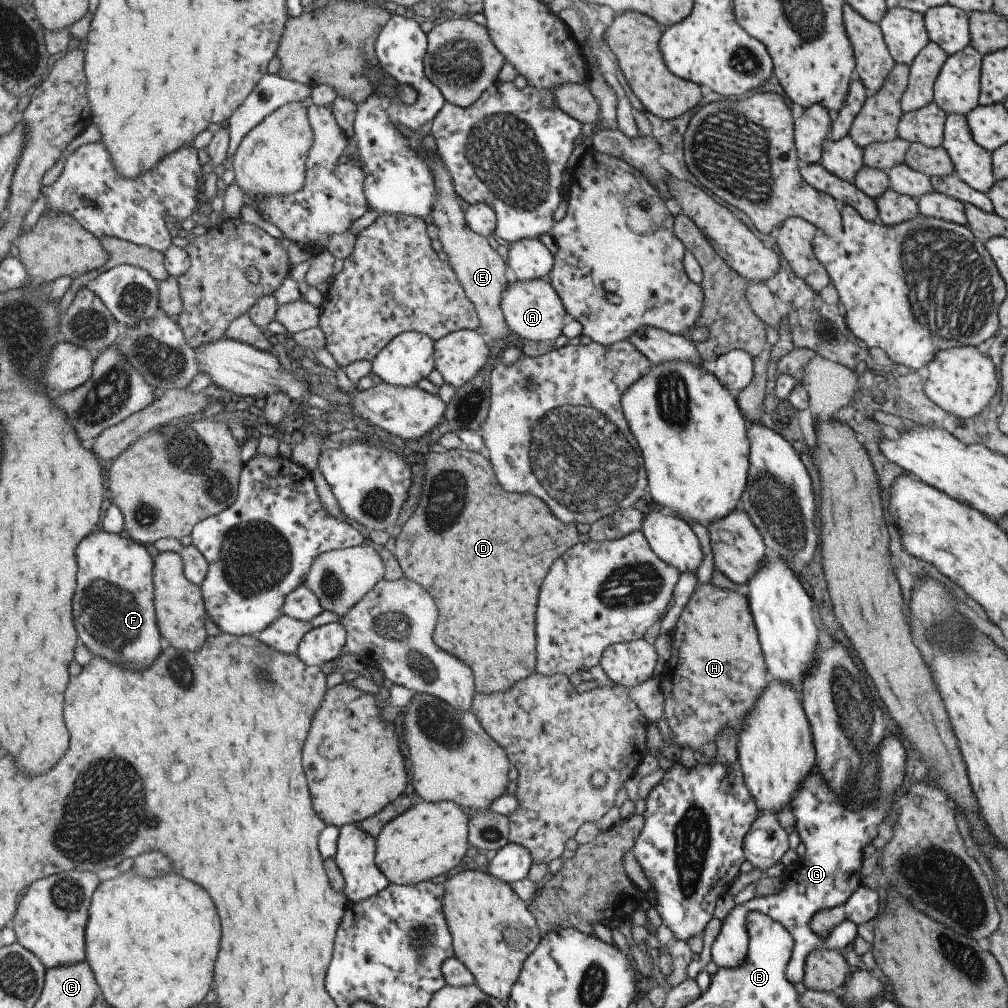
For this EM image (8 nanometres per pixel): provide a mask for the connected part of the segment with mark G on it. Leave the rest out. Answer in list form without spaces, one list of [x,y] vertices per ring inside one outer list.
[[[895,734],[884,736],[878,742],[873,756],[878,795],[872,803],[859,805],[859,808],[847,808],[842,797],[836,797],[820,775],[820,770],[815,767],[815,762],[811,770],[806,772],[789,808],[794,816],[794,830],[805,847],[805,854],[784,868],[779,876],[783,889],[778,894],[753,897],[741,905],[735,905],[722,919],[721,928],[710,947],[711,961],[717,968],[734,967],[744,961],[748,943],[746,917],[755,912],[782,924],[791,935],[794,948],[784,968],[784,977],[791,984],[802,982],[804,962],[809,952],[817,948],[838,951],[854,941],[856,924],[851,921],[842,921],[826,938],[819,938],[809,929],[809,920],[820,910],[843,904],[858,887],[862,848],[877,836],[877,826],[886,819],[895,791],[905,783],[905,748]]]

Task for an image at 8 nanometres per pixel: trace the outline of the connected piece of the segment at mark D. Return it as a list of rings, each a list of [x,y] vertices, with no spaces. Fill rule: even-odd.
[[[467,448],[449,449],[440,453],[425,453],[422,460],[423,484],[419,502],[417,502],[413,514],[409,516],[409,520],[403,524],[400,530],[393,534],[392,554],[399,563],[401,570],[403,570],[403,576],[413,580],[413,582],[417,582],[417,584],[421,584],[429,592],[429,596],[435,600],[435,604],[439,608],[439,616],[437,616],[437,624],[435,624],[435,630],[433,630],[433,642],[439,648],[455,654],[459,660],[463,660],[473,670],[475,693],[490,695],[506,691],[516,680],[521,680],[534,672],[536,648],[535,636],[533,636],[533,628],[535,628],[535,616],[533,614],[535,614],[537,590],[539,590],[539,584],[541,584],[543,576],[547,574],[547,568],[551,566],[551,562],[578,543],[577,530],[573,523],[563,524],[563,522],[555,520],[555,516],[551,516],[551,512],[547,512],[547,506],[539,498],[535,498],[531,494],[517,494],[517,492],[509,494],[509,492],[503,492],[499,488],[499,484],[495,482],[491,464],[489,464],[489,459],[483,452],[476,453]]]

